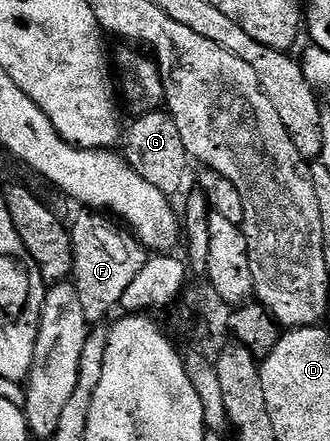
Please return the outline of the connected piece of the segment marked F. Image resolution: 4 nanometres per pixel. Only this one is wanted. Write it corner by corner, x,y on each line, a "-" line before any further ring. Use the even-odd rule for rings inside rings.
97,209
82,210
82,215
71,223
73,236
73,273
71,281
79,289
80,300
83,301
83,313
87,313
90,325
101,325
105,318
121,306
123,293
127,293
127,285
135,281
139,269
143,269
147,258
147,248
128,226
122,225
112,214
102,213

